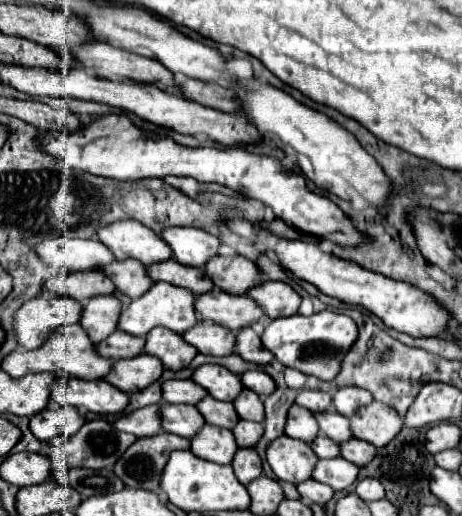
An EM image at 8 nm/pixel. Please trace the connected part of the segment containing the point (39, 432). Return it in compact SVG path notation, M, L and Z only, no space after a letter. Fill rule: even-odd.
M58 407L58 409L44 409L30 417L30 431L36 439L48 441L60 433L74 435L84 425L84 415L78 413L76 407Z

